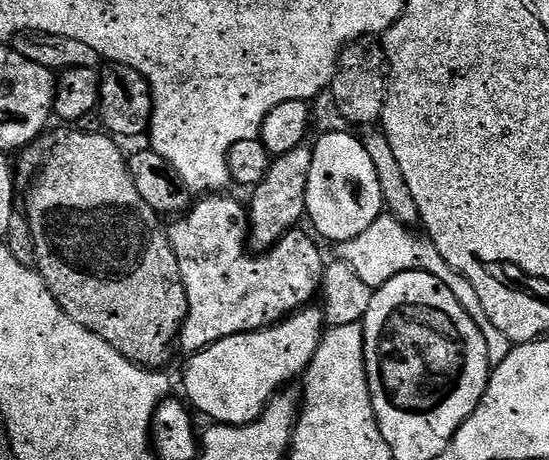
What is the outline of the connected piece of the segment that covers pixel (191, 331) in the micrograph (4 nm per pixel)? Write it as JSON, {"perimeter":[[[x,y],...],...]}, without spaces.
{"perimeter":[[[208,194],[201,197],[199,203],[197,201],[168,228],[170,244],[177,256],[181,280],[188,294],[189,310],[180,333],[180,348],[181,351],[183,348],[186,354],[202,352],[208,346],[232,334],[270,328],[287,316],[294,315],[299,308],[307,307],[313,301],[310,299],[314,295],[317,297],[323,287],[324,259],[322,260],[322,252],[318,249],[319,241],[309,231],[308,233],[302,232],[303,230],[292,231],[270,251],[247,256],[249,213],[243,203],[241,205],[238,201],[225,196]]]}

